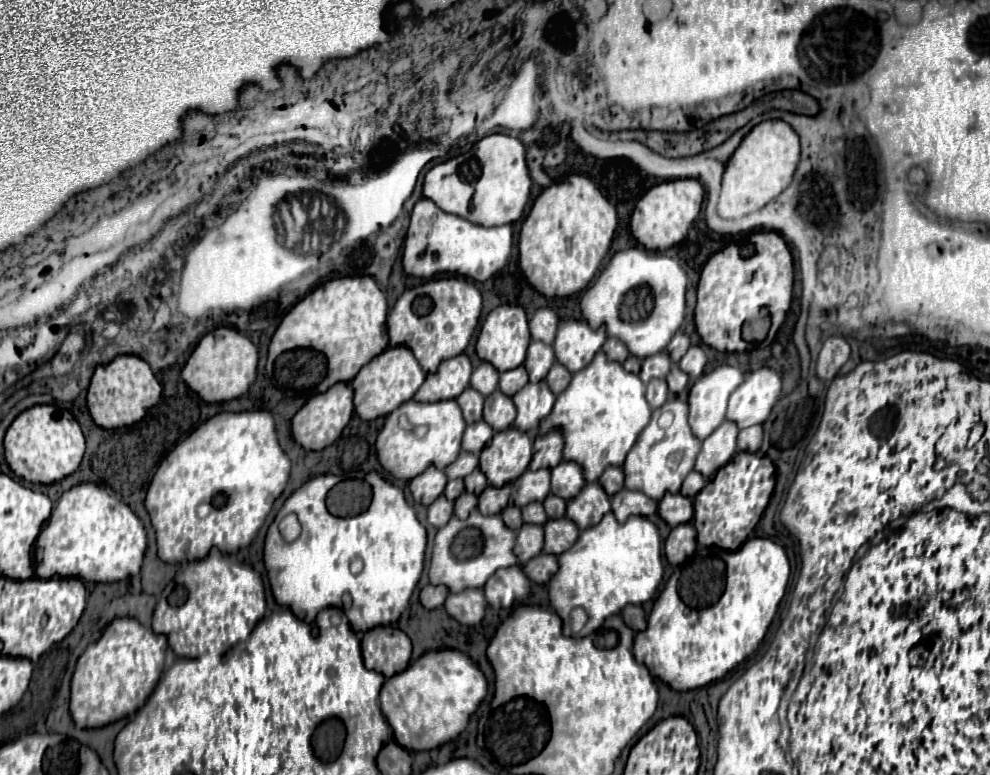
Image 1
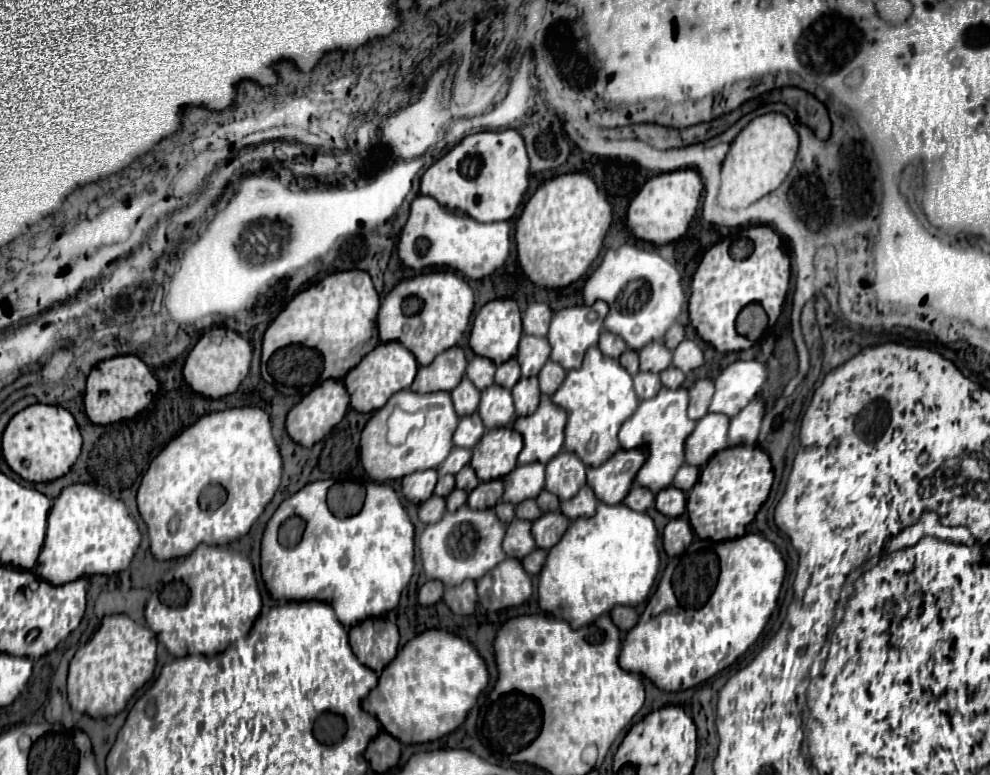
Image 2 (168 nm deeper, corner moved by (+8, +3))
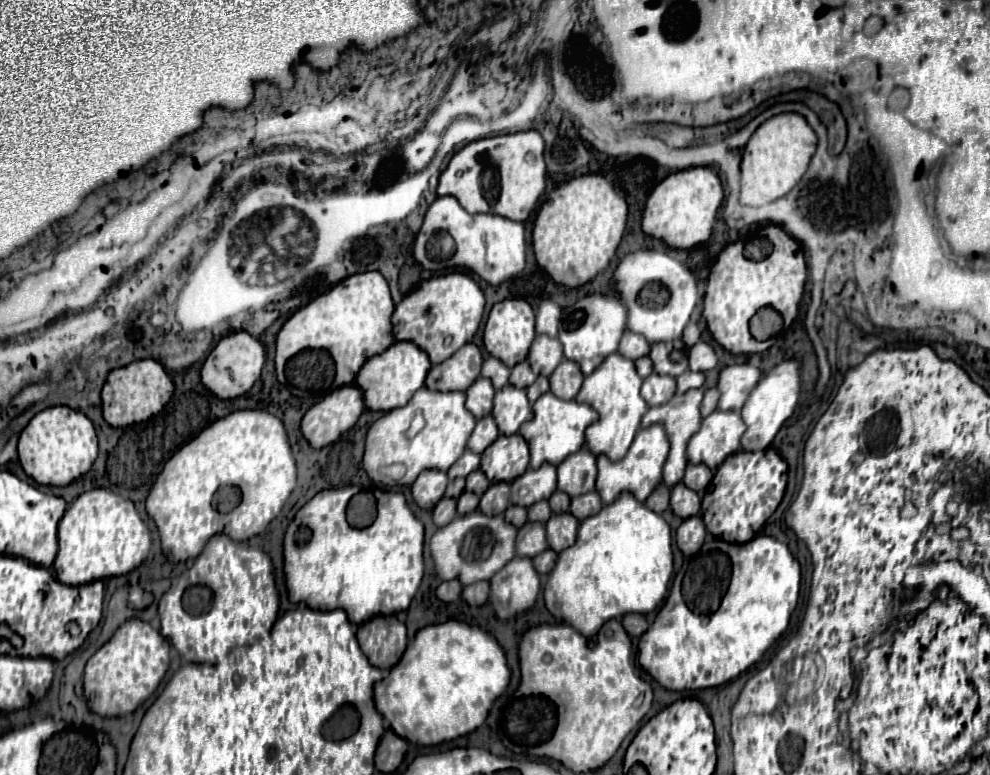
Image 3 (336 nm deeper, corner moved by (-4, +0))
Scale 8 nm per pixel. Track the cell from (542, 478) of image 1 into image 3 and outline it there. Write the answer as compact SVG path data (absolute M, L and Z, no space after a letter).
M542 464L538 470L528 468L512 482L512 504L532 506L538 500L548 500L556 492L556 466Z

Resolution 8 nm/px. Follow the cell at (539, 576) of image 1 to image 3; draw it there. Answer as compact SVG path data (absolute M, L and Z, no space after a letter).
M550 548L544 550L542 554L538 554L536 558L532 558L534 568L536 568L540 574L548 574L548 572L554 568L556 560L558 560L558 554L556 554L554 550L550 550Z

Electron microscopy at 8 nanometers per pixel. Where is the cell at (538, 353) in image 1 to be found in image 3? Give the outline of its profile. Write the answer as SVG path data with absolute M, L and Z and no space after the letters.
M542 334L534 338L534 344L530 346L528 362L536 376L550 376L554 368L562 362L562 358L564 354L562 354L562 344L558 338L550 338Z

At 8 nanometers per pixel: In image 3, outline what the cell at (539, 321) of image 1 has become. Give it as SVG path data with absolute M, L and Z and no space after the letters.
M542 300L538 312L536 312L536 334L548 334L556 336L558 334L558 324L560 324L560 306L552 300Z

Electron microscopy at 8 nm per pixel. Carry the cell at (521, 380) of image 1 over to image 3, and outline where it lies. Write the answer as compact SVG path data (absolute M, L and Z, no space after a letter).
M526 360L512 368L512 374L510 374L510 384L512 386L528 388L534 380L536 380L536 376L534 376L534 372L532 372L532 368L530 368L530 364Z

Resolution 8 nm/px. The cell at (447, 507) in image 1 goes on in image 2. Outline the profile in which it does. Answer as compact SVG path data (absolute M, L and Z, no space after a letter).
M432 495L426 503L420 505L420 513L418 515L420 515L420 521L428 525L428 523L434 523L434 521L440 521L444 511L446 511L444 499L438 497L438 495Z

